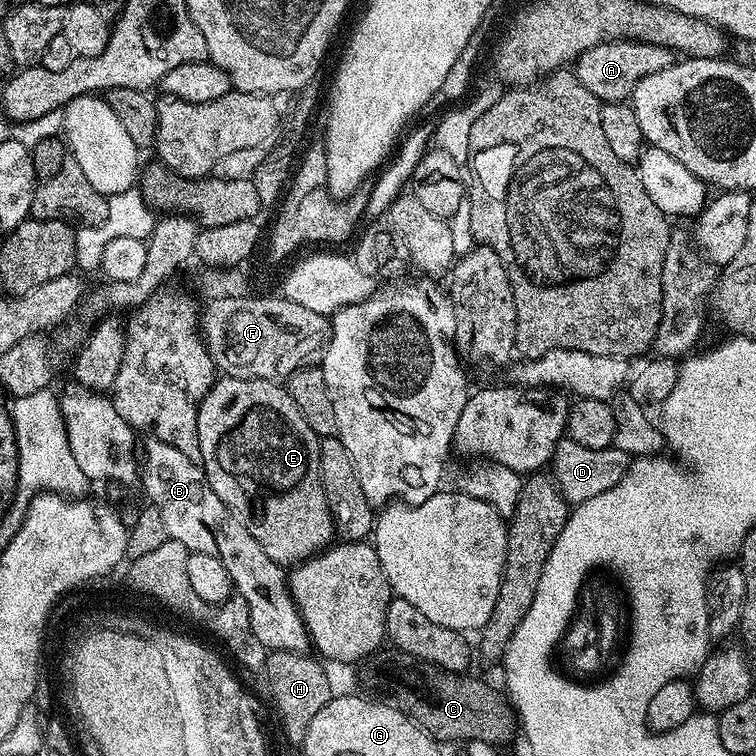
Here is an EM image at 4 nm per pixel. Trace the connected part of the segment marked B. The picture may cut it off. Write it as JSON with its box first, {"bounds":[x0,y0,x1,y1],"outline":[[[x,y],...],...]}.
{"bounds":[138,437,310,653],"outline":[[[149,437],[142,444],[138,472],[146,481],[152,498],[164,510],[164,520],[170,532],[179,541],[184,541],[189,551],[193,546],[200,546],[200,520],[208,524],[214,538],[218,540],[216,556],[230,574],[234,592],[246,598],[249,625],[258,642],[273,652],[307,653],[310,648],[308,631],[292,603],[292,597],[288,595],[288,576],[285,569],[264,552],[245,524],[238,524],[228,514],[229,506],[212,490],[203,467],[190,462],[186,454],[179,453],[169,443]]]}

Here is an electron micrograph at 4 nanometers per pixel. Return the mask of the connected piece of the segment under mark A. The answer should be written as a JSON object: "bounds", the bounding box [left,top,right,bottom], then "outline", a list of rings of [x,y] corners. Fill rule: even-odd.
{"bounds":[574,40,674,102],"outline":[[[607,40],[603,44],[590,46],[575,60],[574,71],[578,82],[590,90],[602,102],[624,102],[629,99],[636,83],[646,74],[666,70],[674,62],[673,49],[660,44],[649,44],[647,40]]]}

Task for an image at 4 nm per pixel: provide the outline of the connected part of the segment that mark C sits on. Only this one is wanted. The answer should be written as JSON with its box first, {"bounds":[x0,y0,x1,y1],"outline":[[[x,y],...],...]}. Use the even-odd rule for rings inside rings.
{"bounds":[359,650,518,746],"outline":[[[399,650],[373,652],[359,665],[360,684],[365,693],[379,698],[394,710],[406,714],[418,727],[424,729],[433,740],[485,740],[488,744],[503,746],[512,740],[512,730],[518,721],[515,709],[507,695],[495,692],[488,684],[468,676],[464,672],[447,672]]]}

